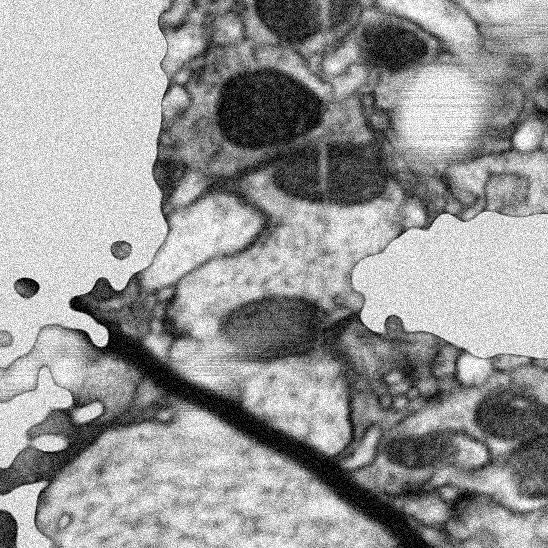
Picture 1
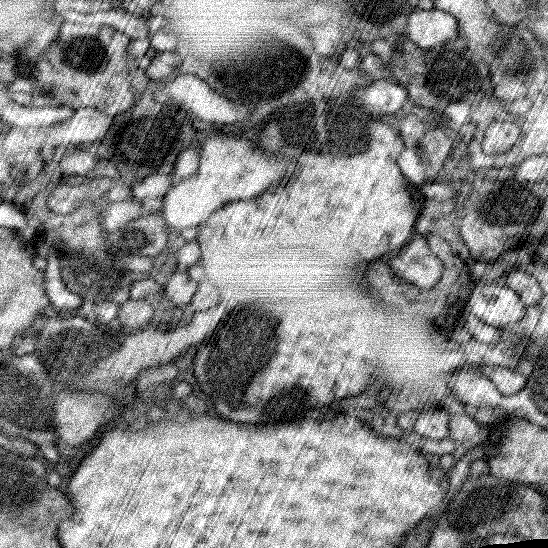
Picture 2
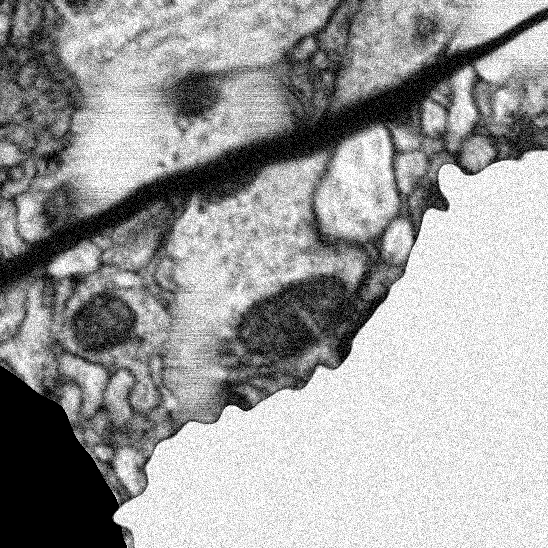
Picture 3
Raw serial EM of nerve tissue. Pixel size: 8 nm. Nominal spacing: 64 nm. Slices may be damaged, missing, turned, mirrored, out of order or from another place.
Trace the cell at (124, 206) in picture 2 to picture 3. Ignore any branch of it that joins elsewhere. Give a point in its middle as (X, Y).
(431, 118)

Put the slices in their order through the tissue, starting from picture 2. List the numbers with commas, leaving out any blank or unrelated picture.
2, 1, 3

